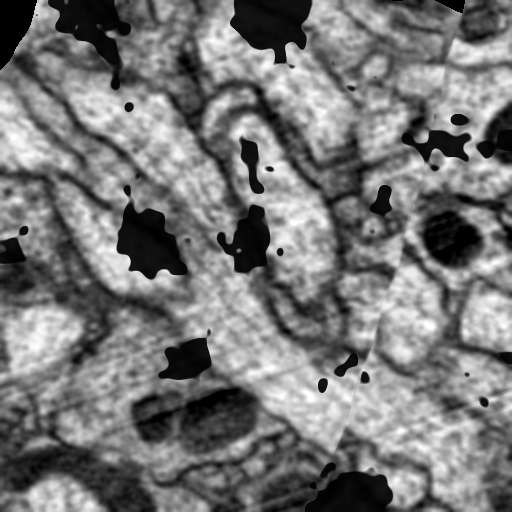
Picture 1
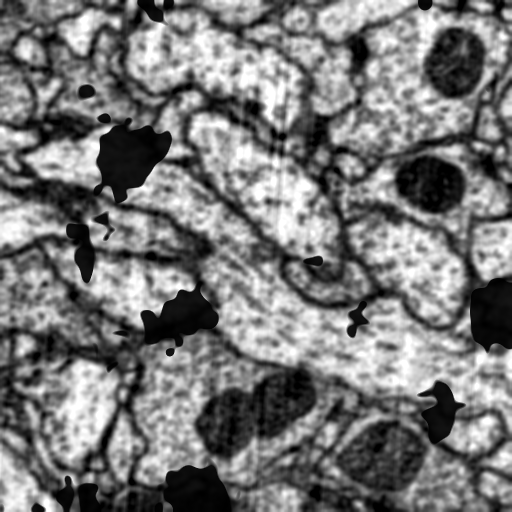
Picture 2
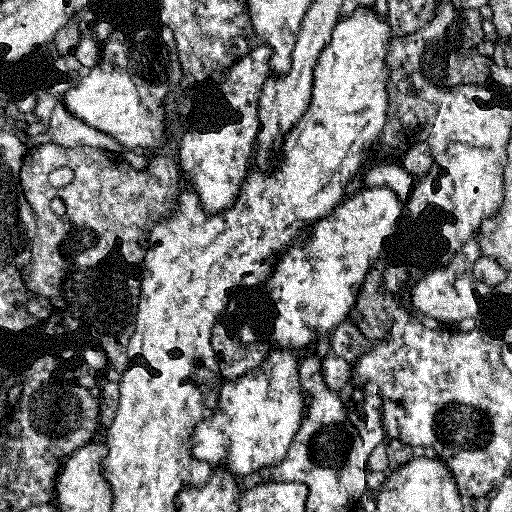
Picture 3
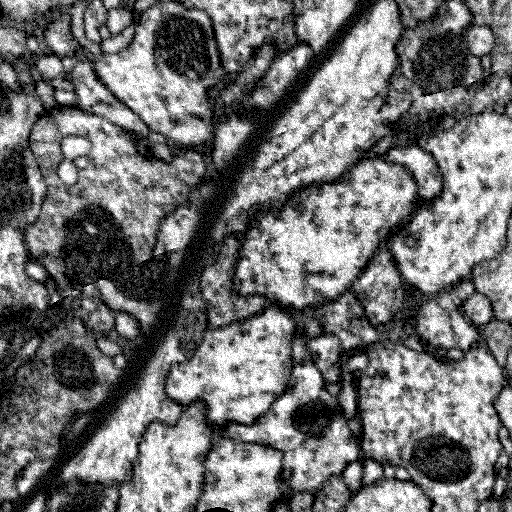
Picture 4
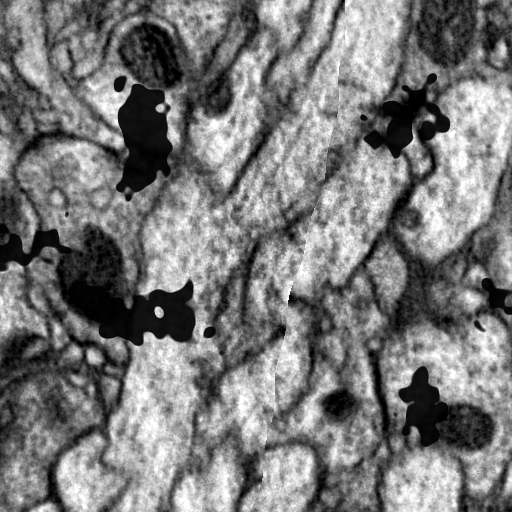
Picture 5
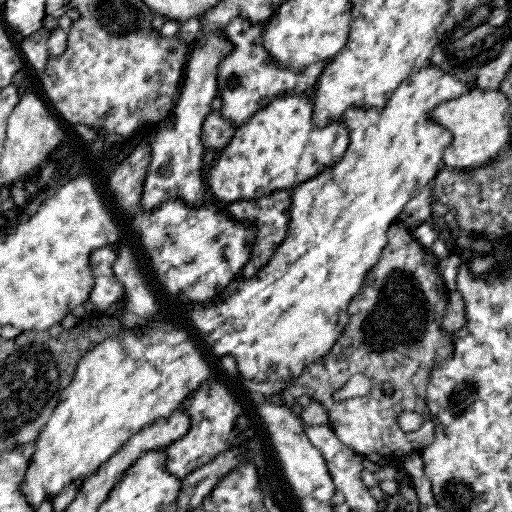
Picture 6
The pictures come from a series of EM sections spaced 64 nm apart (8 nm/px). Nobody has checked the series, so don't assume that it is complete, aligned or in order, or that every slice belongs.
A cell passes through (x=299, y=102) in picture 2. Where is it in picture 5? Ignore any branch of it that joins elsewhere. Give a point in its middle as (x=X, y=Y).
(x=478, y=122)

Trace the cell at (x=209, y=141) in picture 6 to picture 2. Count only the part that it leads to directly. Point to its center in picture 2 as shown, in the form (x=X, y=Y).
(x=350, y=164)

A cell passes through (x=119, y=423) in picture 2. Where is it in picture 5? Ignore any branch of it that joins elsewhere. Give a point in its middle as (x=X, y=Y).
(x=32, y=64)

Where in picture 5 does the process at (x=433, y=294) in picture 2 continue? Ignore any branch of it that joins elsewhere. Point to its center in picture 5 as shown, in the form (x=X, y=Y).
(x=259, y=401)

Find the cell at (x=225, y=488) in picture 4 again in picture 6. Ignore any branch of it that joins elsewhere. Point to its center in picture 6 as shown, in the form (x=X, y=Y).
(x=311, y=26)

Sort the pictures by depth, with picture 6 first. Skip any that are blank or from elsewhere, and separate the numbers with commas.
6, 5, 4, 3, 1, 2

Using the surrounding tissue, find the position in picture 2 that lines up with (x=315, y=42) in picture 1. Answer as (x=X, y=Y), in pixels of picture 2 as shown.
(x=233, y=20)

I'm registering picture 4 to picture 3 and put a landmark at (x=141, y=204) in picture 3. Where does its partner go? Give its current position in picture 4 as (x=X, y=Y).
(x=161, y=193)

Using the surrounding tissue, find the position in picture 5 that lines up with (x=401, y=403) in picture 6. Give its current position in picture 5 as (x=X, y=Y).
(x=55, y=195)

